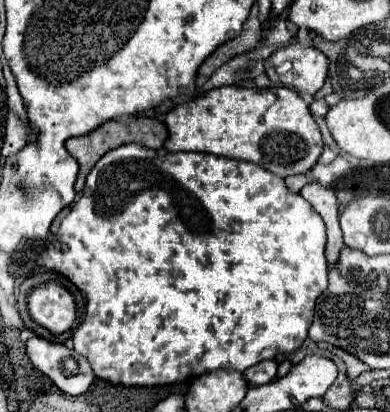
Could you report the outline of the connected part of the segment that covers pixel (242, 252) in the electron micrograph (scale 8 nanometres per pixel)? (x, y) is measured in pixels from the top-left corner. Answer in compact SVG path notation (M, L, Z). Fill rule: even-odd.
M122 144L120 148L114 148L112 152L104 154L100 158L100 164L96 164L96 168L92 168L92 172L86 178L82 198L66 214L66 218L60 224L60 230L54 234L54 238L50 238L46 250L38 258L38 264L48 268L48 270L64 274L68 280L74 282L74 286L80 286L80 292L84 294L86 302L84 302L84 310L82 310L82 316L80 316L80 326L72 328L74 330L74 350L90 362L90 366L92 366L92 370L98 378L108 380L112 384L124 384L124 386L164 386L164 384L192 380L196 376L202 376L202 374L214 372L214 370L238 370L238 372L242 372L242 370L246 370L246 368L250 368L250 366L254 366L262 360L276 360L278 356L286 356L286 354L296 352L302 346L302 342L308 338L308 328L312 324L314 304L316 304L318 296L328 286L328 262L326 262L326 256L324 256L324 244L326 244L326 230L324 230L324 222L318 216L318 212L304 198L290 192L280 176L274 176L272 172L260 168L258 164L252 164L252 162L246 162L246 160L224 160L222 156L208 156L208 154L202 154L202 152L168 152L164 148L150 150L150 148L144 148L140 144Z

